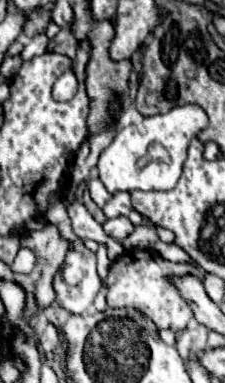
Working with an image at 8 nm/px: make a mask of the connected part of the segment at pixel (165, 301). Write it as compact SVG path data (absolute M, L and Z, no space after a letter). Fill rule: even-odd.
M128 251L110 265L110 273L104 279L104 287L108 289L108 305L134 307L150 317L158 329L182 331L188 327L188 321L194 313L172 279L186 275L196 275L204 281L204 271L192 263L172 263L168 259L162 259L156 251Z

